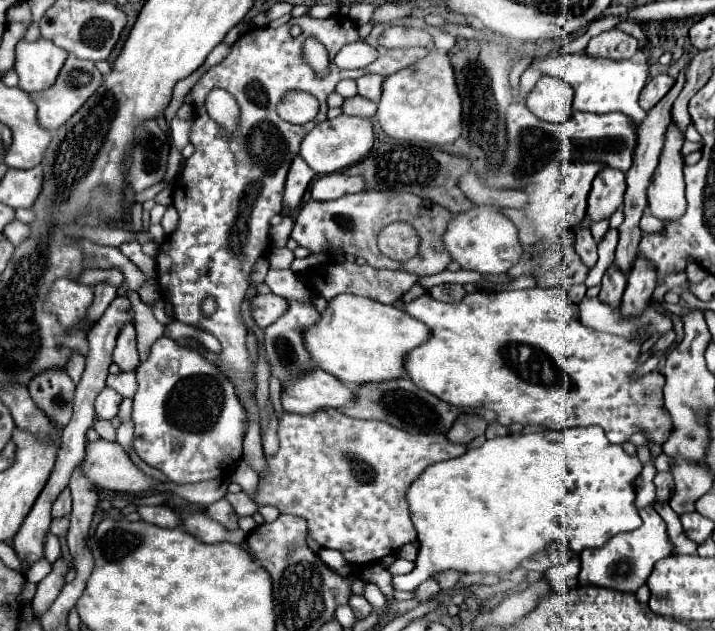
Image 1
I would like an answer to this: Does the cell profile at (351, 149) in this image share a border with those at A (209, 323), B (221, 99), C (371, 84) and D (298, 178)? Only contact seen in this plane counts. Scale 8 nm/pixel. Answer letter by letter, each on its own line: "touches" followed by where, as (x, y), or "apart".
A: touches (308, 132)
B: apart
C: apart
D: touches (308, 165)

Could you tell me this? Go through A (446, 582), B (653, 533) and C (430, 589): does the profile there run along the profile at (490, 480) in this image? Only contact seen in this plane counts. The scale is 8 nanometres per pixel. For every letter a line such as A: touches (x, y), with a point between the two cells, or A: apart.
A: touches (445, 570)
B: touches (616, 535)
C: touches (420, 583)

